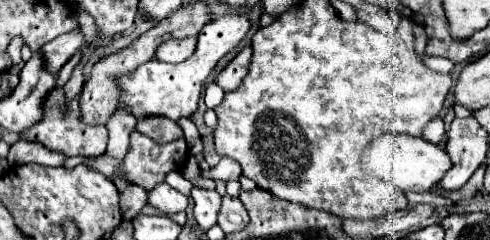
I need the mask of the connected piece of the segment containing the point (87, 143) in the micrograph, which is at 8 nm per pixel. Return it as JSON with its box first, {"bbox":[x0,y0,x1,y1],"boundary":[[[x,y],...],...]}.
{"bbox":[21,88,107,156],"boundary":[[[55,88],[47,100],[45,100],[45,116],[39,124],[29,128],[21,134],[23,140],[41,142],[45,148],[59,152],[63,156],[101,156],[107,148],[107,128],[91,128],[79,120],[79,96],[69,102],[69,108],[65,110],[67,100],[63,94],[63,88]]]}

